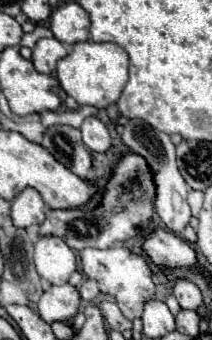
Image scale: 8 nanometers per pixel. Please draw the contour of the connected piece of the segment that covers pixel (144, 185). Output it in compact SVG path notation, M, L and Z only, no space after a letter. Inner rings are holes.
M126 153L118 159L112 169L112 177L104 187L102 199L94 209L54 209L48 211L46 221L40 227L40 235L60 235L66 239L70 249L82 251L86 247L108 249L122 243L140 231L148 229L154 215L154 179L150 165L142 155Z

